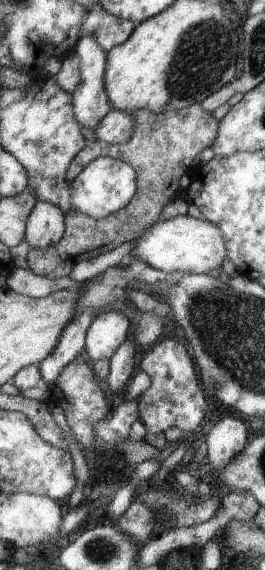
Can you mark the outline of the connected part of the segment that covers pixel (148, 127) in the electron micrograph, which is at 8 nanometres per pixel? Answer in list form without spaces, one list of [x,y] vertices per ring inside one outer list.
[[[196,103],[180,110],[166,109],[164,112],[158,114],[148,109],[138,109],[132,114],[135,116],[135,124],[130,140],[127,140],[124,144],[111,145],[100,140],[89,139],[85,148],[73,158],[73,162],[69,166],[65,178],[72,182],[80,176],[81,170],[84,170],[85,166],[88,166],[98,157],[112,157],[119,161],[130,163],[130,166],[133,166],[134,170],[137,171],[136,196],[124,208],[117,210],[116,213],[109,214],[108,217],[104,217],[103,219],[96,220],[88,215],[78,214],[77,211],[70,211],[66,215],[66,232],[60,241],[54,243],[54,246],[51,246],[50,249],[29,249],[27,264],[34,274],[40,274],[40,276],[46,276],[46,278],[52,280],[68,276],[75,263],[96,258],[97,256],[110,252],[122,243],[137,239],[145,230],[148,230],[156,223],[160,212],[162,212],[162,208],[168,202],[172,202],[172,200],[176,200],[178,197],[184,197],[185,193],[182,192],[180,187],[181,178],[186,174],[186,170],[190,168],[194,156],[202,148],[209,149],[213,145],[213,142],[217,138],[217,130],[220,126],[220,121],[212,113],[202,109],[201,103]]]

